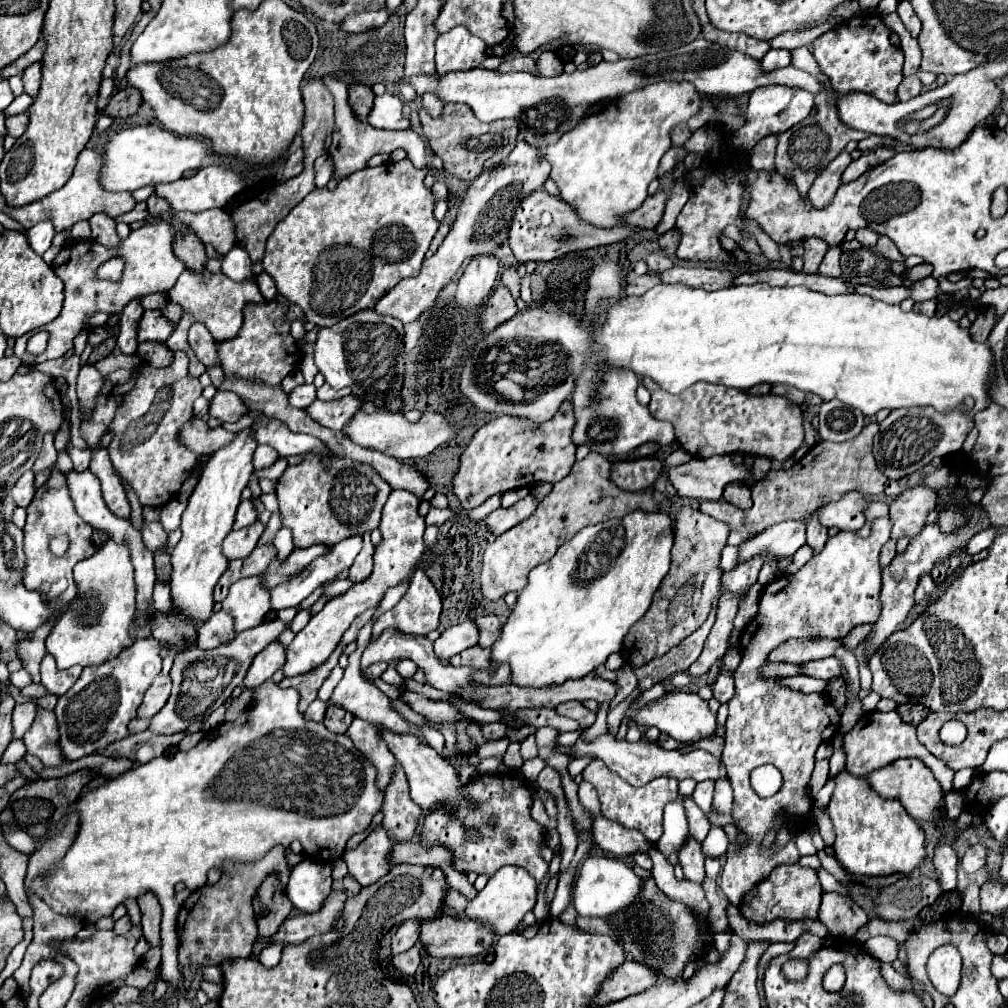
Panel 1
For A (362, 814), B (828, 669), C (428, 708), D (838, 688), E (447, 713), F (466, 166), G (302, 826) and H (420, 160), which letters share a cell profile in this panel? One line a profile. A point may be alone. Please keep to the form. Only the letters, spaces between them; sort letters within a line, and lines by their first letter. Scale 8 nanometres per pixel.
A G
B
C E
D
F
H

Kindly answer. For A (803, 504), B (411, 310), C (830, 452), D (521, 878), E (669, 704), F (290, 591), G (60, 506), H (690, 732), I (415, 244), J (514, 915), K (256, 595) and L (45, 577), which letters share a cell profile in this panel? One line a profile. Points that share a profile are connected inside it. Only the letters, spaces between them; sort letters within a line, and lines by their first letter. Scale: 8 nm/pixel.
A C
B
D J
E H
F
G L
I
K

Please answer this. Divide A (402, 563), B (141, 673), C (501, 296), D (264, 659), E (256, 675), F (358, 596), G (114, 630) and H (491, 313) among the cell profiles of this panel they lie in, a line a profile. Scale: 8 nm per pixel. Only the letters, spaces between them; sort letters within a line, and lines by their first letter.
A F
B
C H
D E
G

